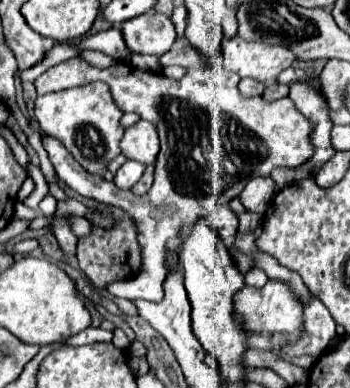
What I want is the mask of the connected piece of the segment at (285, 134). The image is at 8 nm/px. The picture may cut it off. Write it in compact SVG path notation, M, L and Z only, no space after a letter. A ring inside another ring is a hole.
M70 58L46 70L34 86L38 94L48 94L90 82L108 84L122 112L134 112L142 120L152 122L158 130L162 148L156 160L152 188L144 196L136 196L118 190L114 182L106 182L96 174L86 174L56 138L44 136L44 148L60 180L86 198L124 208L138 226L138 242L144 256L142 270L128 282L110 284L106 290L112 296L160 302L164 296L162 284L166 278L164 262L168 240L176 240L180 230L214 210L222 194L224 202L230 202L244 190L248 180L270 176L276 166L300 166L312 156L312 146L308 142L312 126L296 110L292 100L282 98L266 102L260 96L242 98L238 92L240 78L224 68L200 66L188 70L182 80L170 80L160 72L140 70L126 62L98 70L80 58Z

